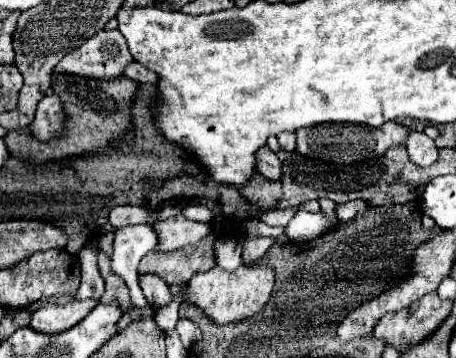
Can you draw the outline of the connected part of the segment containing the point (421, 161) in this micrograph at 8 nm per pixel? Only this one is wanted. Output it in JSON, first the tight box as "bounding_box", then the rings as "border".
{"bounding_box":[405,132,439,166],"border":[[[425,132],[409,134],[405,146],[407,146],[411,162],[417,166],[431,166],[439,158],[439,148]]]}

